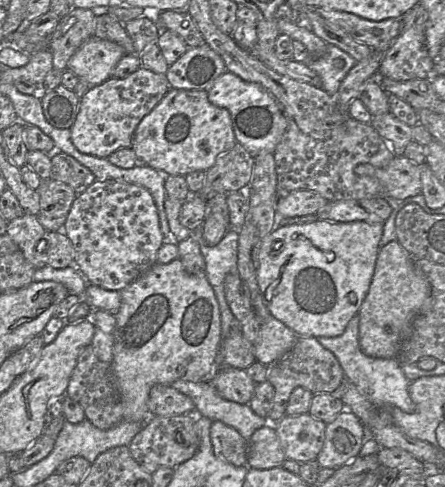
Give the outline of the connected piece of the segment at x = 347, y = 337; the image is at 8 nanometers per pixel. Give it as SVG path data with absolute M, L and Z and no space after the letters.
M359 312L350 320L345 331L337 337L318 337L318 342L331 351L339 361L345 378L377 408L382 408L388 416L389 406L395 406L405 413L413 413L415 404L409 395L410 381L404 375L397 358L375 358L364 354L359 345Z

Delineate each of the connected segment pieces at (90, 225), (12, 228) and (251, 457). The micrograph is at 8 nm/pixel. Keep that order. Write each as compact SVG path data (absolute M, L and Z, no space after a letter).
M116 180L95 181L74 200L63 232L75 250L75 264L88 283L121 291L157 263L158 251L165 242L155 200L144 187Z
M26 212L7 223L6 234L35 269L46 265L46 254L38 254L36 250L38 242L43 239L45 233L46 230L38 221L37 216Z
M273 424L257 429L249 439L247 466L256 469L280 467L286 459Z

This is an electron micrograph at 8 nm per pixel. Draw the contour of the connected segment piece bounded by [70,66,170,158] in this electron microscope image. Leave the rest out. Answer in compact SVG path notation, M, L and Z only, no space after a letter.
M141 66L125 78L112 77L104 83L92 86L80 99L79 112L70 128L74 146L82 153L108 158L120 148L132 146L135 130L169 91L164 74Z

